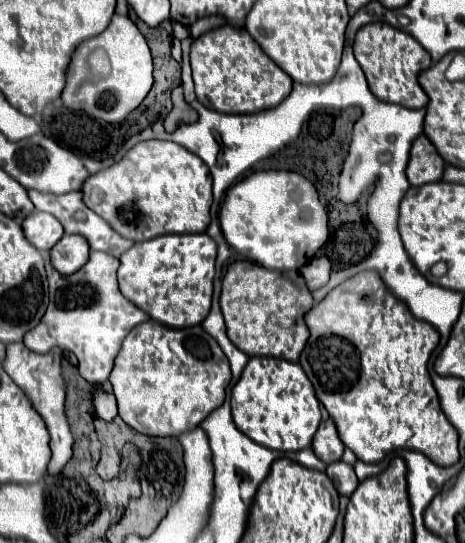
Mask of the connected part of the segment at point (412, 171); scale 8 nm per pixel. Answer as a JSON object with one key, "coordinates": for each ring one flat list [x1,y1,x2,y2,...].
{"coordinates":[[417,136,411,146,411,156,407,164,407,178,413,186,423,186,429,182,439,182,445,162,439,158,435,146,431,146,427,136]]}

